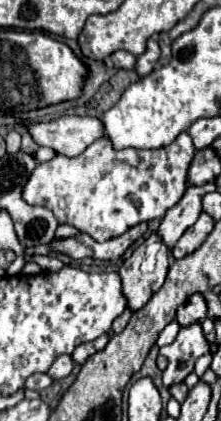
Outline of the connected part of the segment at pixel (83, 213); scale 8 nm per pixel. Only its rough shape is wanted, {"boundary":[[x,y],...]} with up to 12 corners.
{"boundary":[[187,133],[107,137],[31,173],[23,199],[95,241],[163,219],[187,189]]}

